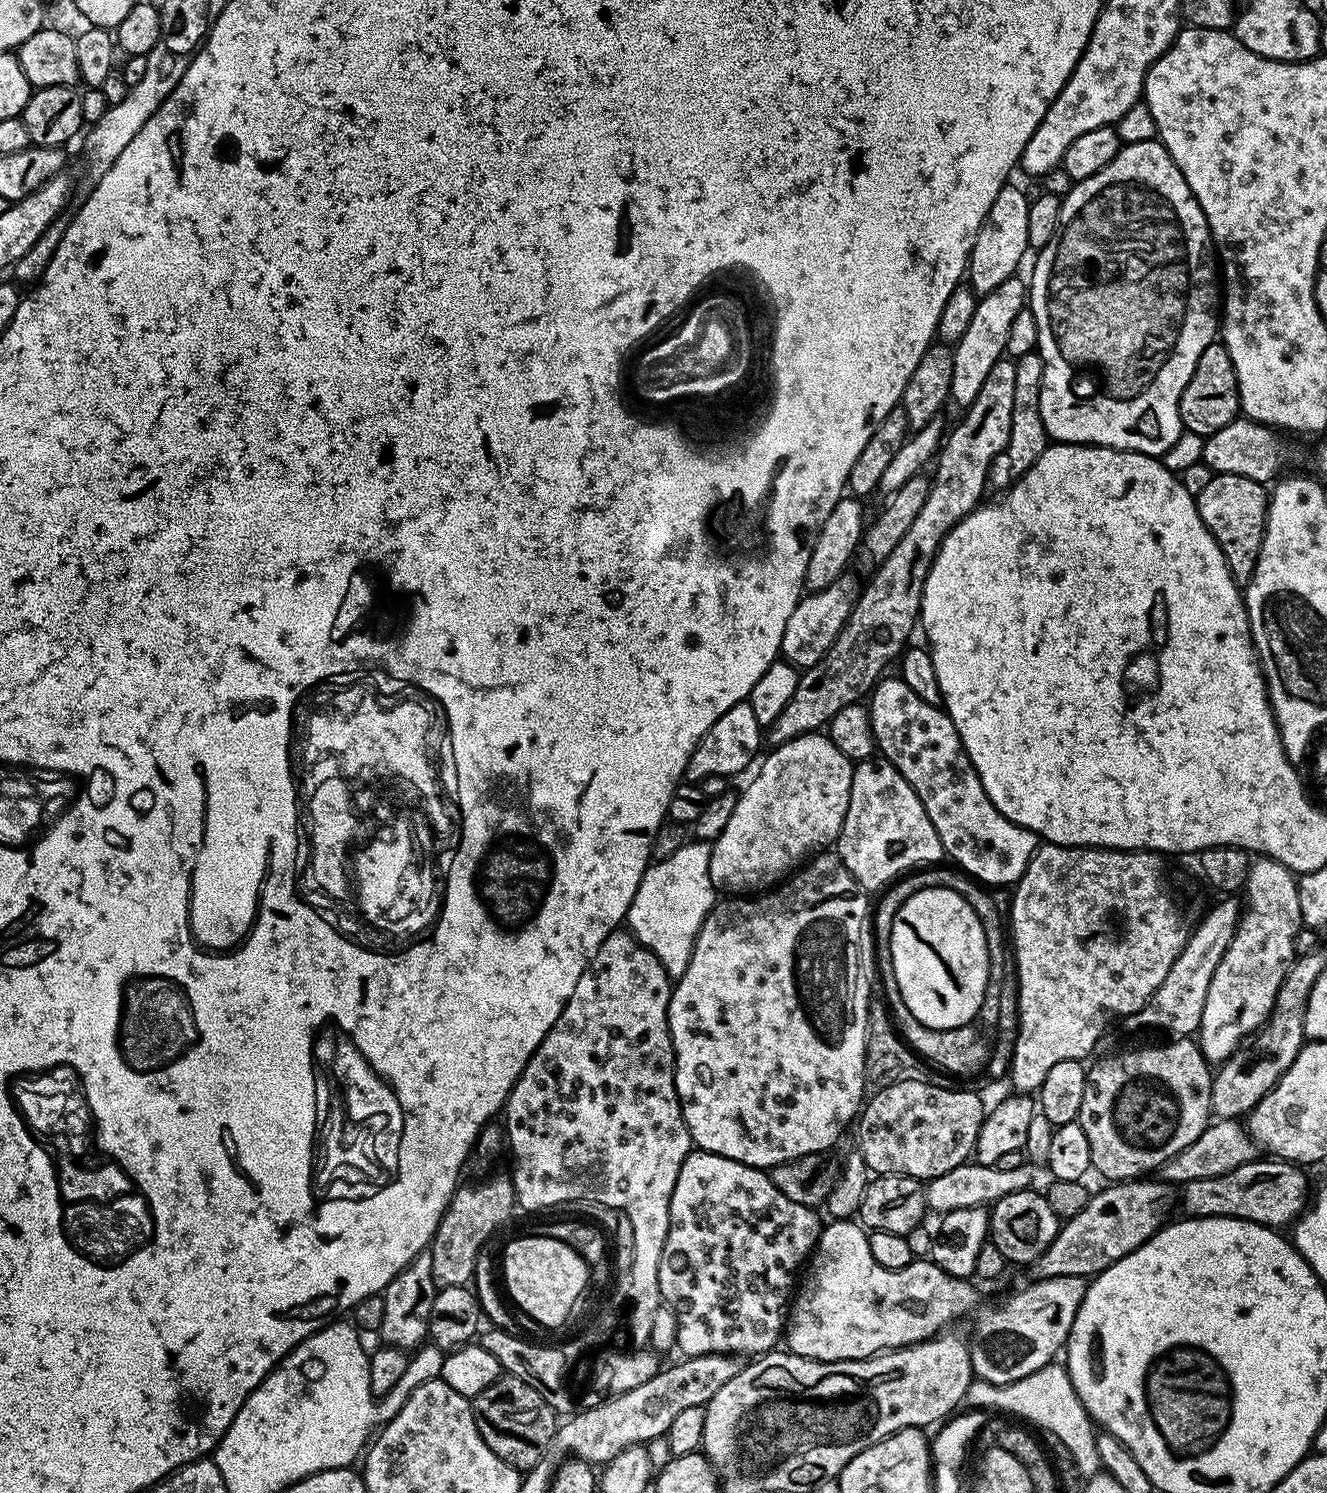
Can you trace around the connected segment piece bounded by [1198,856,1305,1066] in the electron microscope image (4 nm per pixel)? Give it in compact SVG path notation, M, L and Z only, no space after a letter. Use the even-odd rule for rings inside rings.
M1269 856L1253 859L1248 881L1242 889L1242 907L1243 915L1237 926L1237 932L1210 981L1198 1029L1200 1052L1212 1066L1219 1066L1225 1060L1229 1060L1240 1049L1240 1045L1259 1032L1260 1027L1268 1020L1270 1010L1274 1006L1274 998L1293 960L1297 959L1296 939L1300 929L1305 927L1302 918L1302 902L1298 902L1297 873L1282 866L1282 862L1271 860Z

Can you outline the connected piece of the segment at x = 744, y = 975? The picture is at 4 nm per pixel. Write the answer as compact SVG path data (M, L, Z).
M824 850L813 855L795 875L773 887L767 894L740 894L735 898L721 899L702 922L702 930L698 930L698 938L694 942L690 966L686 966L686 974L675 981L668 1003L676 1093L692 1143L699 1151L713 1152L752 1168L771 1170L777 1164L785 1164L806 1154L827 1153L828 1147L843 1134L844 1127L857 1119L866 1100L864 1063L868 1049L868 999L872 972L869 961L867 964L864 958L864 932L866 936L870 924L868 896L869 893L861 888L850 870L846 870L835 851Z

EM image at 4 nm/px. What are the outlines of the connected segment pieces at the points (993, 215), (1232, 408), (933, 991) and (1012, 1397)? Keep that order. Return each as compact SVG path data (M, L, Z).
M1009 182L1002 190L998 190L998 198L994 198L994 206L990 206L990 214L986 214L978 230L978 238L974 238L972 253L968 256L966 280L978 294L995 290L1002 286L1002 282L1006 282L1006 278L1017 275L1016 267L1023 262L1024 255L1030 252L1026 238L1029 204L1023 187L1015 188L1014 184Z
M1214 342L1202 350L1202 358L1198 358L1194 374L1190 382L1186 382L1186 390L1182 390L1180 423L1187 431L1207 438L1240 415L1240 395L1234 362L1230 362L1226 346L1222 342Z
M923 888L918 890L894 914L894 926L890 930L890 954L894 962L894 978L898 978L898 990L902 990L902 1002L906 1002L908 1015L927 1028L946 1030L973 1023L980 1015L980 998L988 981L988 943L980 927L978 914L974 914L972 901L967 895L959 896L952 888Z
M1063 1363L1047 1364L1042 1370L1034 1370L1034 1374L1009 1384L991 1384L979 1378L973 1379L972 1385L966 1390L964 1400L969 1404L969 1409L997 1408L1000 1412L1013 1412L1014 1415L1029 1420L1024 1421L1029 1425L1037 1424L1038 1427L1053 1432L1064 1443L1065 1450L1072 1455L1077 1470L1082 1474L1081 1477L1094 1476L1101 1471L1100 1455L1096 1445L1097 1429L1092 1417L1082 1406L1068 1377L1068 1369Z

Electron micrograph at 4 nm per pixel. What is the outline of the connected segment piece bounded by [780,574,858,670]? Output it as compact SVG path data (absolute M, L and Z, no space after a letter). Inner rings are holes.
M845 574L830 586L817 592L808 592L797 599L794 614L790 614L790 622L786 622L786 634L782 634L780 656L794 665L797 670L812 668L834 646L838 634L846 626L856 604L858 587L851 580L851 575Z

